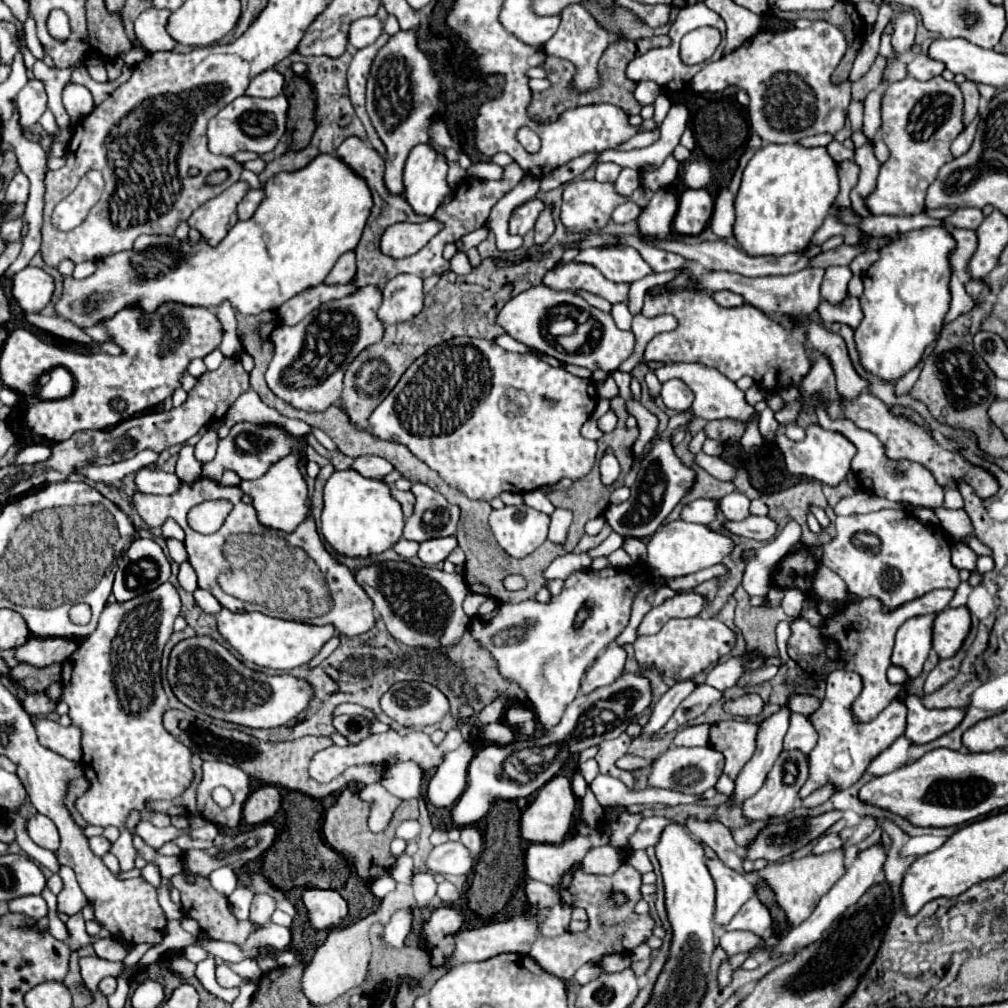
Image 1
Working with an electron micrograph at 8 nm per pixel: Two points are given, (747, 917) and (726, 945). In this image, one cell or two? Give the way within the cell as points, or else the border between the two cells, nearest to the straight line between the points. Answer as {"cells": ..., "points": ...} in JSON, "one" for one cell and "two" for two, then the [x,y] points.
{"cells":"two","points":[[721,932],[738,930],[750,931],[751,933],[758,935],[762,940]]}

